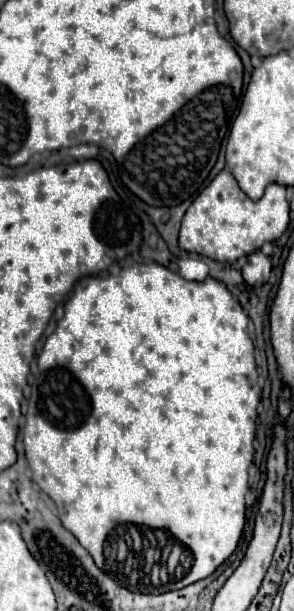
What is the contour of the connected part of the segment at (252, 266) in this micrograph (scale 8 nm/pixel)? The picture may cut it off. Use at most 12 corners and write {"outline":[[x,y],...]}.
{"outline":[[258,250],[248,256],[242,276],[250,286],[264,286],[270,258]]}

